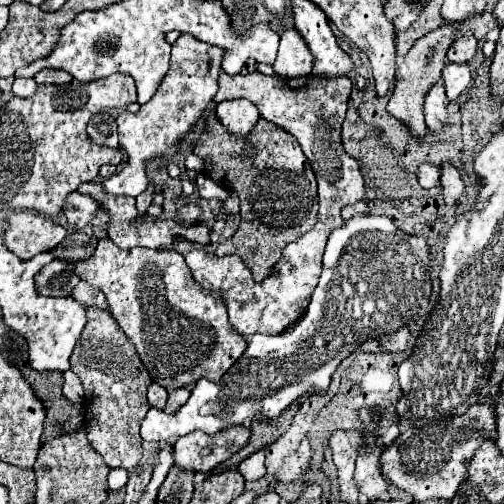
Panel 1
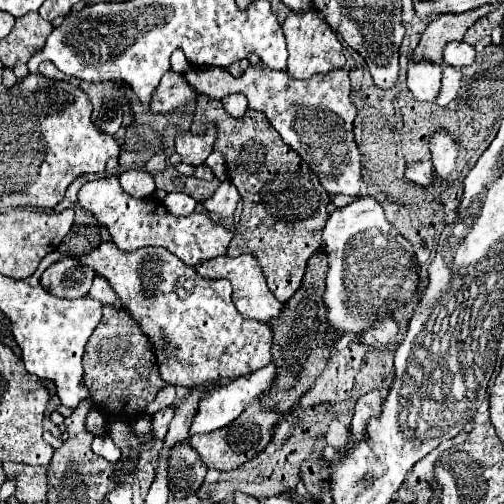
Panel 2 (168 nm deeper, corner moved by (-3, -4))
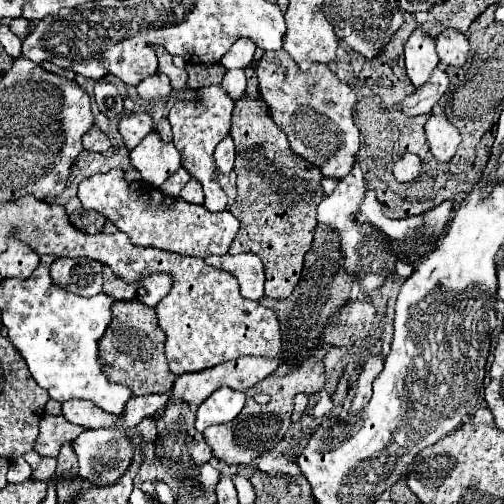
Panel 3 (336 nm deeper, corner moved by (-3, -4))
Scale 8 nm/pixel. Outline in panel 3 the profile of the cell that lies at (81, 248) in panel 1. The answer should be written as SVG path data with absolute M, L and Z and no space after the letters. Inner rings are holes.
M87 209L71 213L69 219L79 231L85 231L85 233L99 233L103 229L103 223L105 223L105 217L101 213L87 211Z

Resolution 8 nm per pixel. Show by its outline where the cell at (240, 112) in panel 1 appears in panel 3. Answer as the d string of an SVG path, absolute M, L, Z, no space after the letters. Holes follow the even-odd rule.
M227 71L223 75L221 87L225 87L225 91L229 93L229 97L235 101L241 97L241 93L245 93L245 73L243 71Z

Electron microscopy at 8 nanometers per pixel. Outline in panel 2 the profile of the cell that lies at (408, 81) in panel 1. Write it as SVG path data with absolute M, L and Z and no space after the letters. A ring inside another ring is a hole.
M479 7L477 11L467 11L459 15L441 15L433 19L425 33L421 35L419 45L413 51L413 61L431 61L437 65L443 65L443 49L449 41L461 41L465 31L483 15L491 13L497 7Z

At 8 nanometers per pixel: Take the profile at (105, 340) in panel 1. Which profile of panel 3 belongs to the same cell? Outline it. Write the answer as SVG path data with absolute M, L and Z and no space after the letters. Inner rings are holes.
M137 299L113 303L113 319L101 339L101 361L105 363L105 371L111 383L131 387L133 395L169 393L175 375L169 371L163 347L165 333L157 323L155 307L147 307Z

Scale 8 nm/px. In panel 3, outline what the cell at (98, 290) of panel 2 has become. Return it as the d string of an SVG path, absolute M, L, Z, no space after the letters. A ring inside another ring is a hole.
M103 267L103 275L105 275L105 285L103 285L103 293L113 295L119 301L131 301L137 293L137 283L125 283L123 279L119 279L117 275L113 275L113 271L109 271L109 267Z

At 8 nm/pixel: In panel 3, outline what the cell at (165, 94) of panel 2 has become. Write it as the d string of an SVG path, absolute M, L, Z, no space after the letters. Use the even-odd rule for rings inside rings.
M155 73L151 77L147 77L145 81L141 81L137 85L137 93L139 97L151 101L151 99L161 99L161 97L167 97L171 93L171 85L169 85L169 77L167 75L161 75L161 73Z

